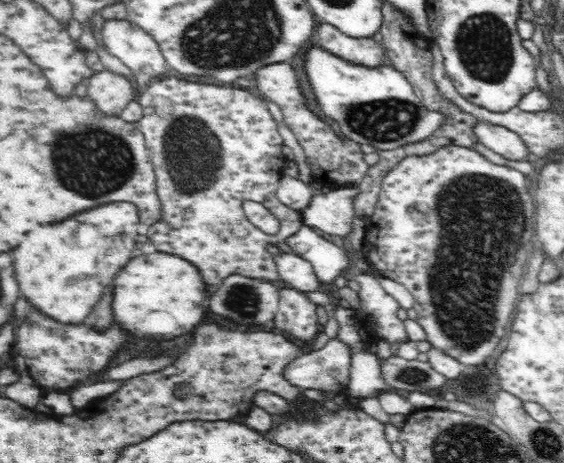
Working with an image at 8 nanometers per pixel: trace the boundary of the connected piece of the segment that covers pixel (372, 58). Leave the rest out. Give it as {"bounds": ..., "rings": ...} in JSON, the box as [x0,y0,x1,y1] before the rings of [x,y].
{"bounds":[313,24,387,68],"rings":[[[319,24],[313,34],[313,44],[329,50],[331,54],[345,58],[349,63],[359,64],[361,67],[375,68],[386,63],[387,58],[383,56],[383,46],[373,38],[352,39],[337,30],[332,24]]]}

